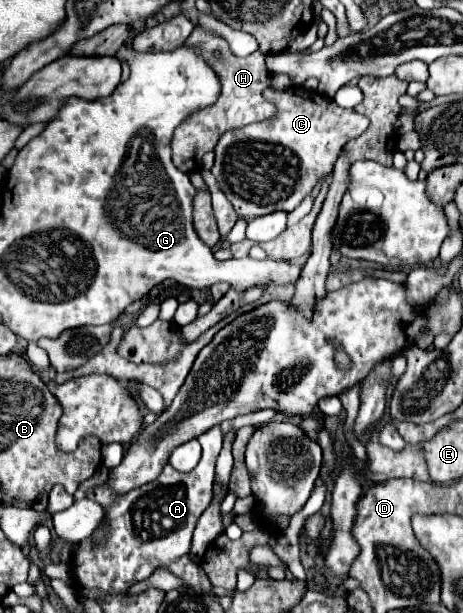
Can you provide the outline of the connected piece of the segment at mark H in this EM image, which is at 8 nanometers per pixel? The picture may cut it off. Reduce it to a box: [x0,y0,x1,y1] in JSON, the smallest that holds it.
[171,28,275,174]

